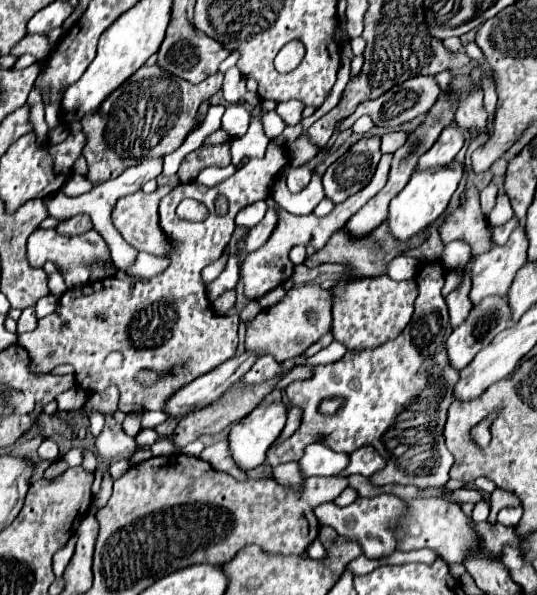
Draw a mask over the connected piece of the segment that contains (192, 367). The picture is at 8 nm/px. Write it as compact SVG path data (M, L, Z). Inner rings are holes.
M270 143L262 159L250 159L240 165L230 179L212 189L198 183L174 187L160 203L160 225L176 245L170 253L170 267L152 279L136 277L134 285L108 277L78 289L68 289L58 299L56 309L40 319L34 331L18 335L18 343L32 355L32 371L52 371L60 363L70 363L76 371L80 389L102 393L106 387L114 385L120 391L118 409L124 413L138 413L164 409L166 401L178 389L234 357L240 317L236 313L228 316L214 313L200 281L200 271L220 259L234 231L236 213L264 199L264 195L270 193L278 171L286 163L286 149L282 151ZM220 195L228 201L226 215L218 215L214 209ZM182 197L202 201L210 211L208 219L200 223L178 219L176 205ZM110 319L112 327L106 327ZM144 367L164 373L164 379L152 387L136 385L134 375Z

